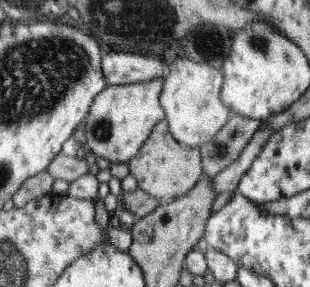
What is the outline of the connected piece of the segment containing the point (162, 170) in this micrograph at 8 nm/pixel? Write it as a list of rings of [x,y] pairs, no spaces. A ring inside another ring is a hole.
[[[165,119],[154,126],[138,155],[128,165],[129,173],[138,182],[138,188],[149,197],[164,201],[184,196],[195,187],[200,174],[204,173],[199,148],[177,142],[170,133]]]

